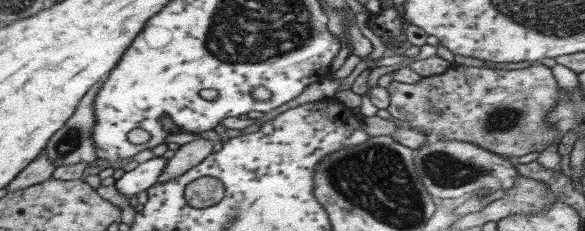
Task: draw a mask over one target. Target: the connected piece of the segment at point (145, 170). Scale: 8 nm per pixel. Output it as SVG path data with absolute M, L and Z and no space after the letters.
M164 157L145 160L139 163L132 171L125 172L114 185L118 192L126 197L138 194L142 190L147 190L157 182L167 165L167 161L167 158Z

